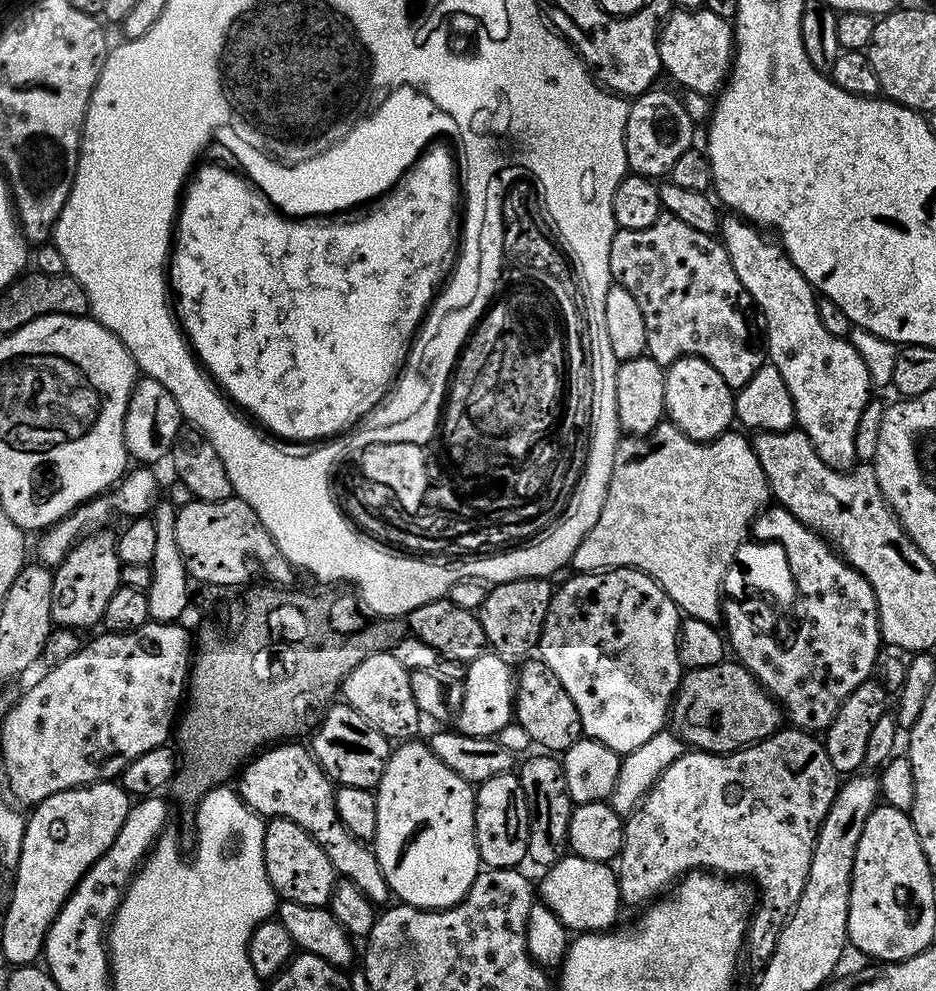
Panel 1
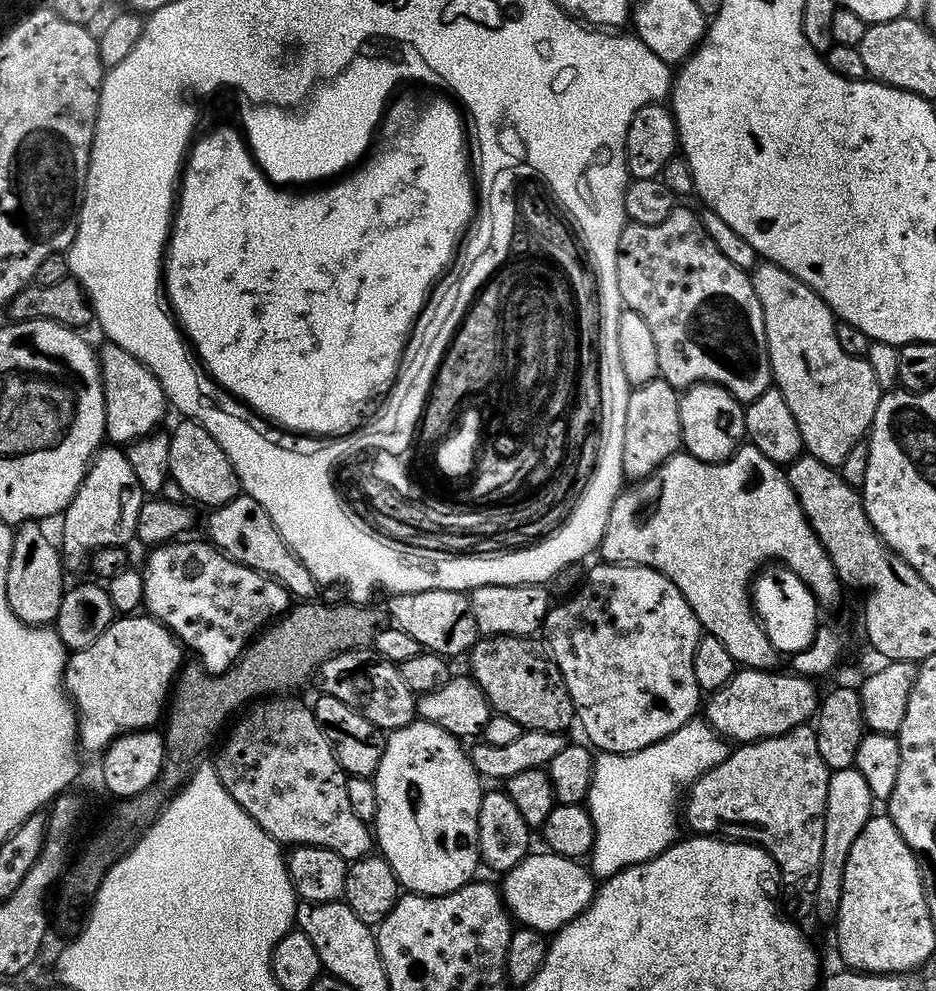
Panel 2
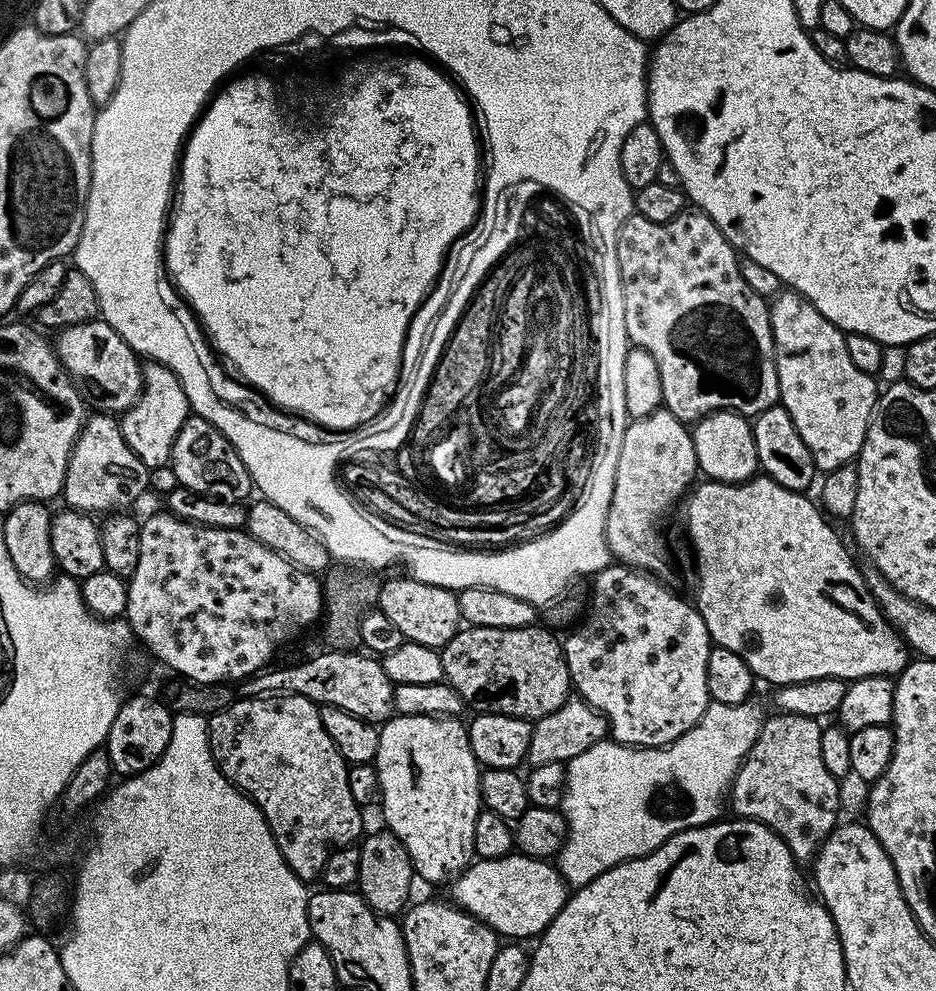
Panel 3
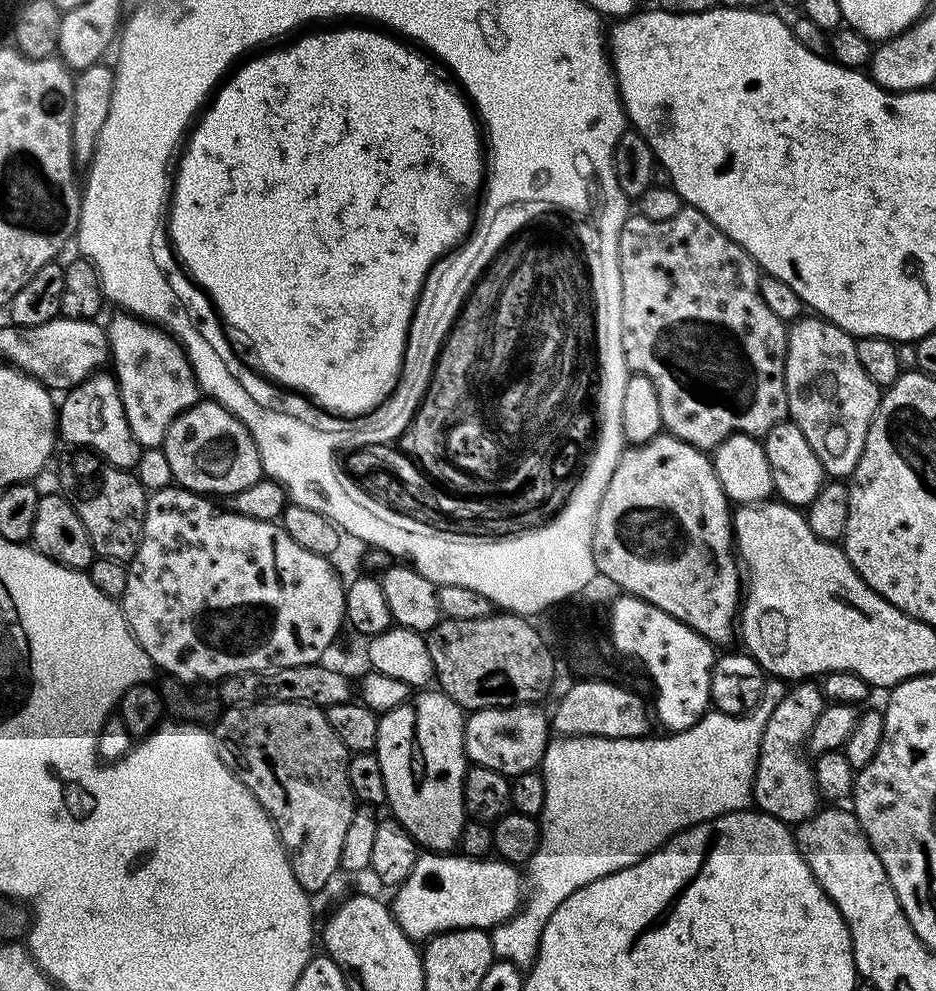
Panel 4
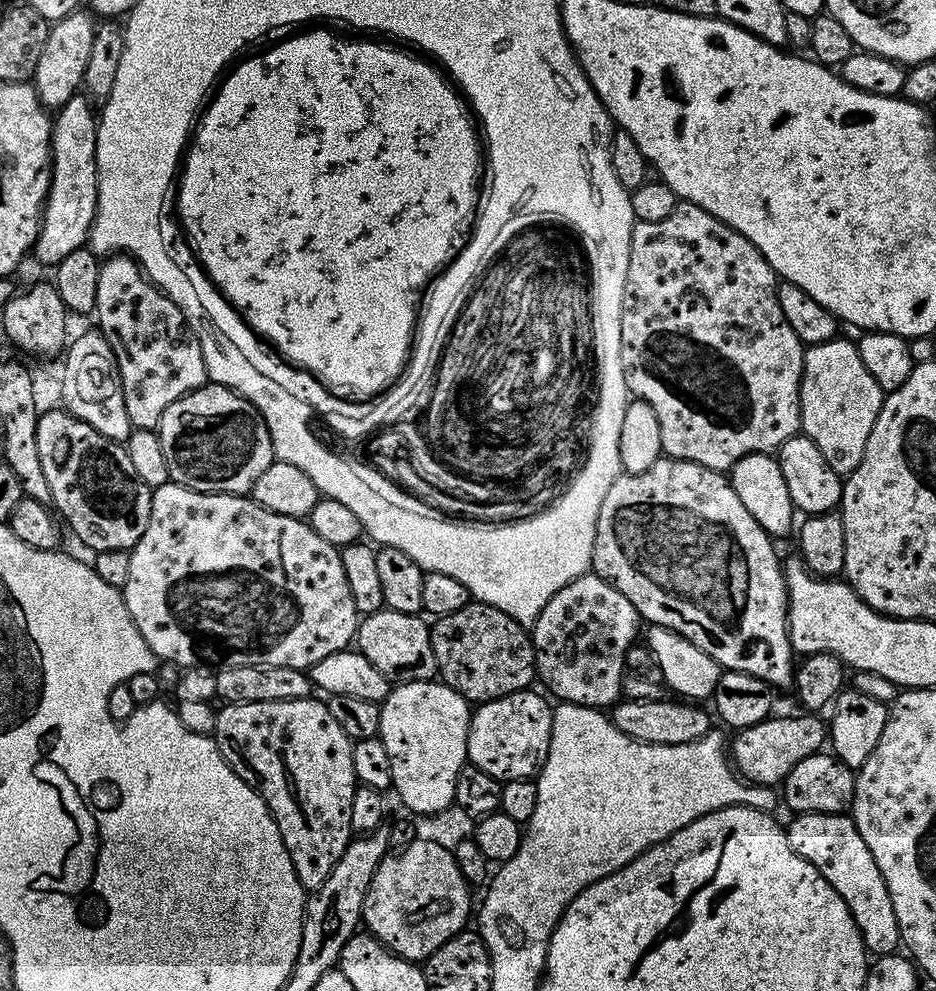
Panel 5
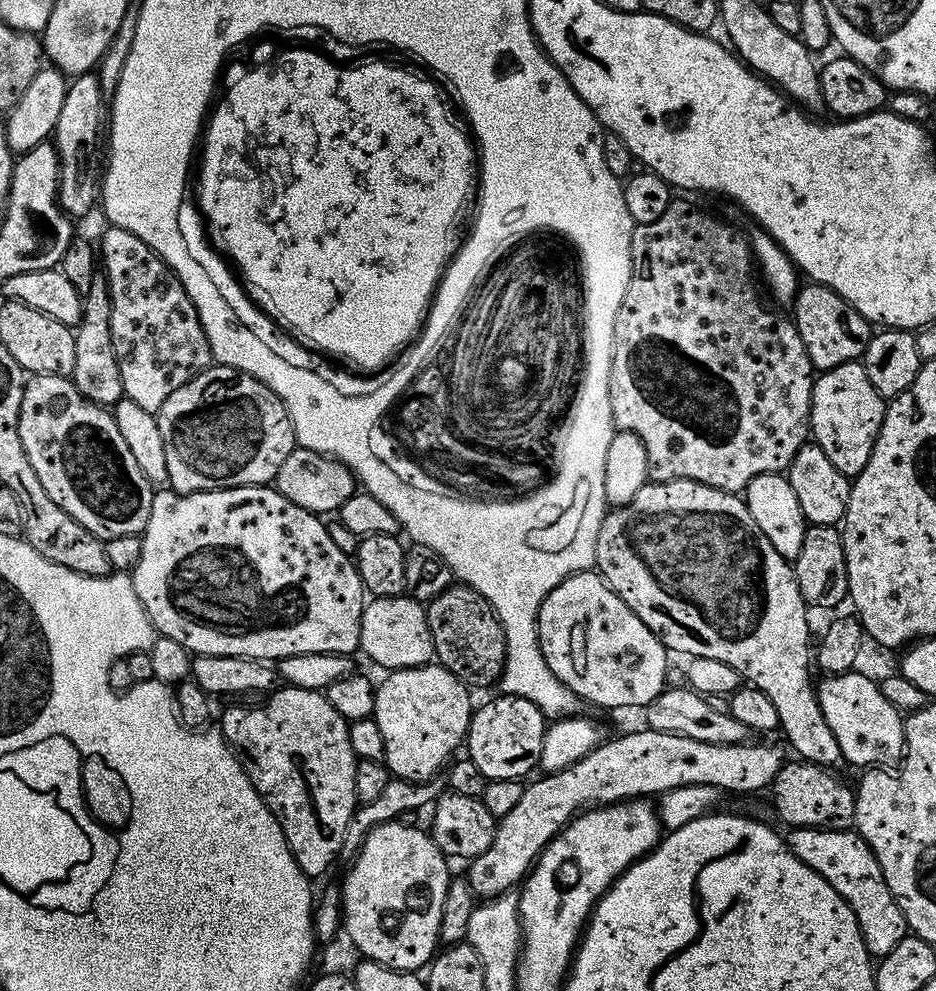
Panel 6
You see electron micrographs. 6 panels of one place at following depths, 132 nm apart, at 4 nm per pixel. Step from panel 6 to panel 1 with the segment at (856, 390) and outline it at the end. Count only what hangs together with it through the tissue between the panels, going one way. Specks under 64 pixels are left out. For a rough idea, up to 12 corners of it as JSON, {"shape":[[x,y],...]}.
{"shape":[[718,233],[766,329],[799,431],[839,472],[874,388],[775,239]]}

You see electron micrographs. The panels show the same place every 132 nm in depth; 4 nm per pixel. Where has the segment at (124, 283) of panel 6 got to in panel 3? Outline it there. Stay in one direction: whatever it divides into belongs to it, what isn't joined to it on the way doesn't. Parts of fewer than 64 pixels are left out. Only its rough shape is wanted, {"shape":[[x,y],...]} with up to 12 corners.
{"shape":[[142,368],[122,438],[149,469],[168,464],[190,415],[178,374]]}

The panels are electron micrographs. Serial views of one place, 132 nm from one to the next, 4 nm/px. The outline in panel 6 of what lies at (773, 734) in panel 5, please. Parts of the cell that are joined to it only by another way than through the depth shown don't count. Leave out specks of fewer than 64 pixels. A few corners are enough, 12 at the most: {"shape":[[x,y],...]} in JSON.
{"shape":[[647,726],[529,783],[467,865],[473,896],[511,893],[589,806],[699,784],[767,789],[776,744]]}

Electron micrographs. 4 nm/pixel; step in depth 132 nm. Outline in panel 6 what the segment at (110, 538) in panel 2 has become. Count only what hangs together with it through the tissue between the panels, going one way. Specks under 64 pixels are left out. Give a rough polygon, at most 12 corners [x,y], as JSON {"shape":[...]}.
{"shape":[[96,271],[75,325],[70,377],[87,400],[124,396],[110,338],[108,279]]}

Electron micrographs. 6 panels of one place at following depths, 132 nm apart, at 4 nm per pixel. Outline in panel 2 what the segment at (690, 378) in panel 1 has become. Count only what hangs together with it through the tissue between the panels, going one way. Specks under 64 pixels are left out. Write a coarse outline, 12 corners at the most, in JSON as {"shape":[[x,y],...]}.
{"shape":[[717,384],[680,396],[683,451],[730,459],[745,439],[741,401]]}

